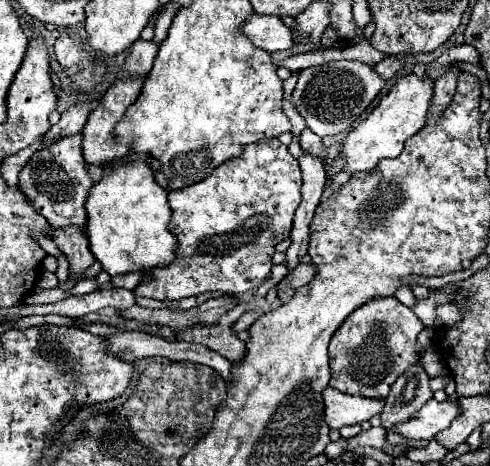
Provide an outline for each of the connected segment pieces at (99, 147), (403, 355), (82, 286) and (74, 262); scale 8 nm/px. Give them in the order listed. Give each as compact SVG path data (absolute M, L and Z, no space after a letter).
M128 76L128 78L116 80L116 82L106 90L106 94L102 96L98 108L90 112L88 122L86 122L84 130L82 130L82 136L84 136L82 152L84 152L86 164L108 164L108 162L120 160L120 158L124 158L124 156L130 154L128 144L116 142L116 138L114 138L114 126L120 122L120 118L124 116L126 108L136 102L140 90L142 90L142 78L140 78L140 76Z
M380 298L360 306L344 320L330 342L330 386L364 398L384 400L396 378L414 364L416 342L424 325L411 308L396 298Z
M84 278L84 280L76 282L76 286L72 288L72 294L88 294L88 292L94 292L97 288L96 278Z
M76 226L54 230L54 244L70 262L70 276L82 276L86 268L94 264L94 256L88 246L86 234Z

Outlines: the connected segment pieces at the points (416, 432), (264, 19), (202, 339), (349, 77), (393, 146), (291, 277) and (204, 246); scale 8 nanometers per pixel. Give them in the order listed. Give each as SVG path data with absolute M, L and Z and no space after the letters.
M434 398L428 400L412 420L404 424L396 424L394 432L404 436L406 440L432 440L440 430L448 428L452 418L458 416L458 404L452 400L436 402Z
M252 14L242 26L244 34L266 52L280 52L292 48L292 30L276 16Z
M240 302L230 314L222 316L218 320L218 324L214 324L214 326L196 326L196 328L190 328L186 332L178 332L176 338L186 340L186 342L196 340L196 344L204 344L206 348L222 354L232 364L236 364L236 362L240 362L244 358L246 344L242 340L238 340L236 334L232 334L230 328L248 310L250 310L248 302Z
M326 62L322 66L300 70L298 84L292 92L292 104L314 134L318 134L320 138L334 136L352 128L352 122L370 106L370 102L378 96L384 84L386 82L364 62Z
M414 74L402 76L392 86L392 90L386 96L382 96L380 104L368 114L368 118L348 134L344 148L342 148L342 152L346 156L344 168L346 170L356 168L356 172L368 172L368 170L376 168L382 158L400 156L406 138L414 136L418 130L424 128L432 92L434 92L434 78L430 78L430 76L418 78Z
M298 264L294 270L290 270L290 274L288 274L288 284L296 290L296 288L302 288L302 286L306 286L312 278L314 278L314 272L316 272L316 268L314 268L314 264Z
M266 138L248 144L240 158L228 160L202 182L182 188L180 192L168 192L168 204L172 208L170 232L176 236L176 256L170 264L144 272L144 278L134 288L134 294L166 302L198 296L210 290L222 290L224 294L244 294L248 290L256 290L270 276L274 246L290 236L294 212L302 198L300 188L302 174L298 160L278 138Z

